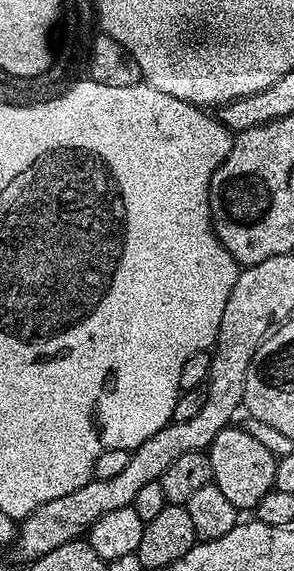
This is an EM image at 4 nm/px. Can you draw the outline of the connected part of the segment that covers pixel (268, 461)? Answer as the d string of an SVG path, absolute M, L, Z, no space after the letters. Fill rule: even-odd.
M230 424L218 436L214 436L211 446L206 451L208 458L212 461L212 482L230 500L230 504L236 506L237 511L251 511L266 496L266 492L274 489L276 484L276 455L250 436L246 428L240 430L236 424Z

